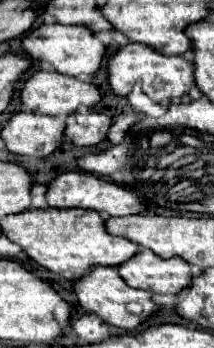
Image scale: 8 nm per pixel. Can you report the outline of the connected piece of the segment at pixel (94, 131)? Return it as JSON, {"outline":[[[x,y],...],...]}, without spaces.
{"outline":[[[72,112],[66,118],[64,138],[76,146],[94,146],[106,138],[110,118],[98,112]]]}

